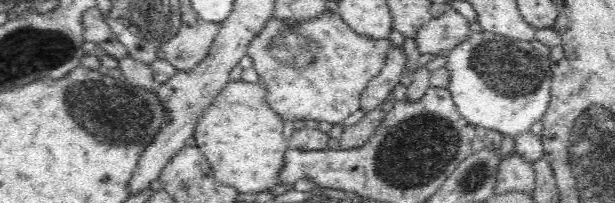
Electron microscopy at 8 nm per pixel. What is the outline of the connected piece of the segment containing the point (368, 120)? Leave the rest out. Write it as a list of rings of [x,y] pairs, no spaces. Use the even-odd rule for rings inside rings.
[[[386,98],[379,105],[379,110],[368,112],[351,127],[343,130],[339,140],[342,149],[359,148],[363,143],[366,143],[374,135],[376,128],[382,123],[388,112],[393,108],[393,100]]]

